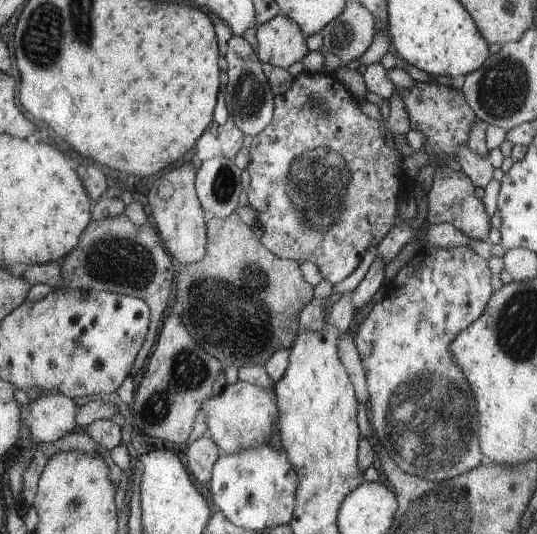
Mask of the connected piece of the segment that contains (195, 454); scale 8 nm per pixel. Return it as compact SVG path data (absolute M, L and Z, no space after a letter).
M201 437L188 446L186 453L186 469L194 474L200 483L208 483L212 479L213 465L220 459L221 451L213 438Z

